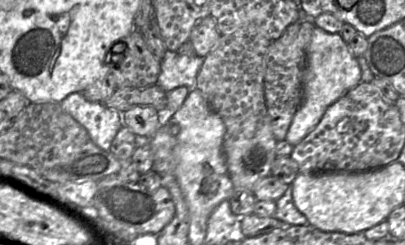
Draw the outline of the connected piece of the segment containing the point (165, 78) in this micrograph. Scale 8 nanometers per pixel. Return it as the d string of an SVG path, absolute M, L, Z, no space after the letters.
M167 50L161 61L161 72L157 85L166 93L177 87L196 89L197 75L205 57L188 57Z

